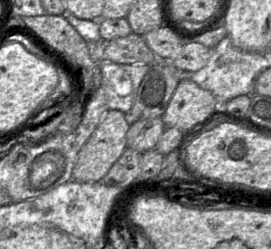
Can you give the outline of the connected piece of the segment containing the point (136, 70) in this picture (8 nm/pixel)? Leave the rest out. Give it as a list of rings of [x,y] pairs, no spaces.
[[[101,62],[100,85],[104,91],[107,109],[128,113],[148,71],[149,66],[146,64]]]

